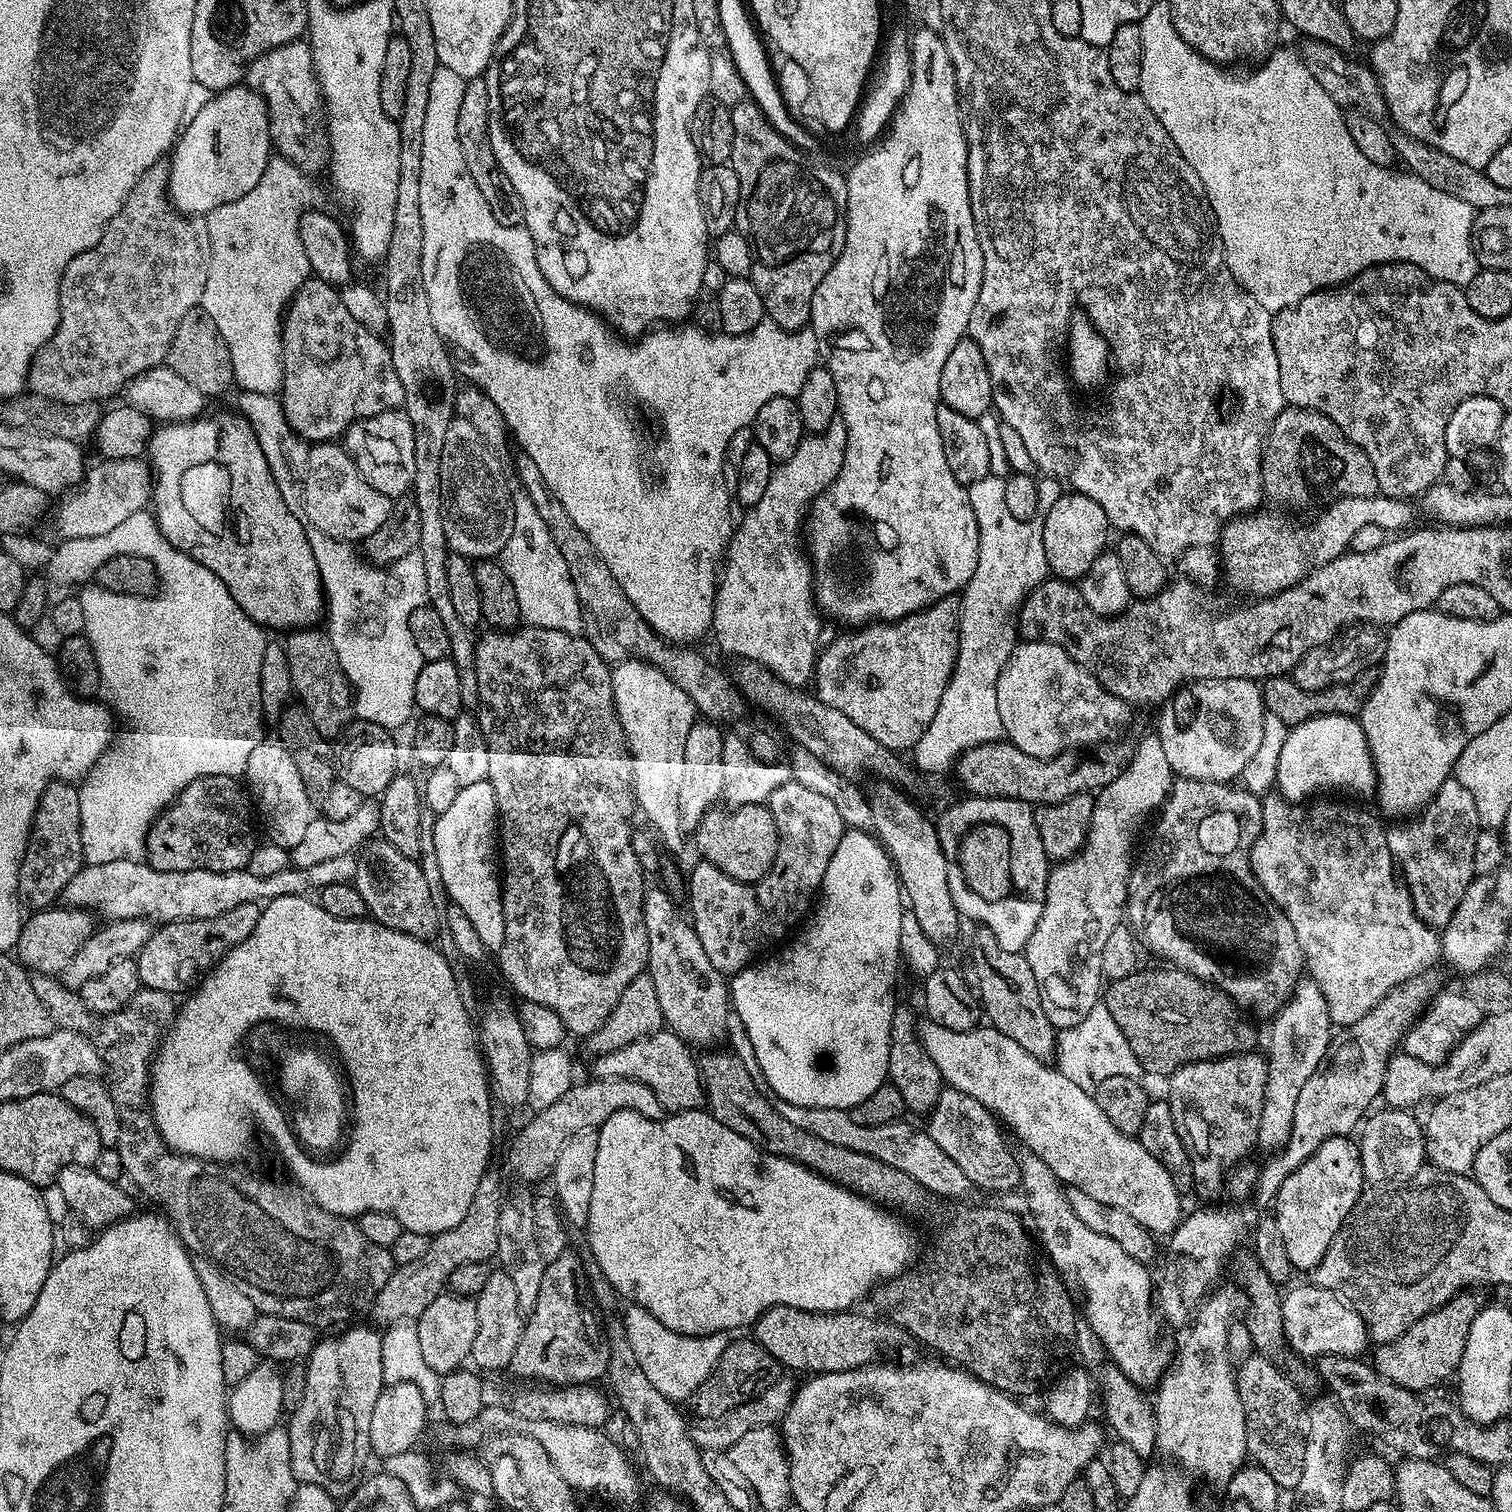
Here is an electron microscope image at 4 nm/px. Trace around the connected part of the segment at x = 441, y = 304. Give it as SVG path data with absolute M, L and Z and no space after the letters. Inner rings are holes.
M439 68L434 70L434 79L430 82L430 99L426 106L426 123L422 130L422 174L418 182L418 211L422 214L422 282L426 286L426 299L430 302L430 318L434 318L434 326L445 344L457 353L465 352L476 363L476 372L472 380L480 388L461 387L456 394L456 416L469 420L478 429L478 434L493 449L500 450L504 444L504 420L510 431L516 435L521 444L523 455L534 458L538 470L544 479L552 497L574 518L574 526L590 538L590 546L598 550L602 562L610 566L610 574L622 586L626 598L638 610L638 614L656 631L657 636L676 646L692 646L704 635L709 635L712 627L712 615L716 609L716 586L722 561L728 551L728 541L734 531L734 516L730 494L726 490L724 477L724 459L726 446L734 434L743 428L752 428L756 423L758 410L770 402L775 396L799 397L802 382L810 374L810 370L818 367L821 359L820 347L811 327L799 330L780 328L770 319L764 319L752 332L744 336L726 336L704 332L695 326L660 326L649 330L635 342L621 338L597 313L591 312L580 304L562 298L546 282L536 257L536 243L523 226L502 226L494 214L490 214L490 206L486 206L486 198L482 198L482 190L478 190L478 182L470 178L470 170L466 170L466 158L462 158L462 142L458 142L458 110L462 106L462 94L466 94L466 81L454 70ZM627 400L637 400L640 404L648 404L648 408L660 419L660 453L656 460L660 463L660 476L648 469L648 444L640 437L640 428L636 425L636 416Z

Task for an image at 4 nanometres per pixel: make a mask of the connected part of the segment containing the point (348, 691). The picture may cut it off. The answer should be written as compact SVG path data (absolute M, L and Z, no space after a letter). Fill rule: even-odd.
M319 627L298 628L287 633L286 649L288 654L289 682L291 691L300 695L299 703L310 714L314 726L326 738L339 737L342 729L353 719L352 686L346 674L340 669L338 654L330 642L327 631Z

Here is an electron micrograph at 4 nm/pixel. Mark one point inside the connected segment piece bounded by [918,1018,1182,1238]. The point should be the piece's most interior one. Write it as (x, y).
(1059, 1122)

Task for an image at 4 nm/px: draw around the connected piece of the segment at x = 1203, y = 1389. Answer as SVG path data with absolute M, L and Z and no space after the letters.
M1229 1282L1218 1288L1199 1305L1187 1329L1189 1330L1188 1337L1185 1338L1180 1353L1178 1351L1175 1353L1174 1363L1165 1372L1163 1380L1158 1385L1155 1393L1157 1396L1154 1397L1154 1409L1157 1428L1156 1443L1159 1451L1173 1456L1190 1475L1205 1480L1212 1488L1223 1490L1228 1487L1230 1478L1234 1478L1236 1471L1245 1467L1249 1459L1242 1398L1236 1389L1234 1362L1228 1357L1226 1346L1230 1326L1247 1309L1248 1299L1244 1296L1244 1291L1235 1283Z

